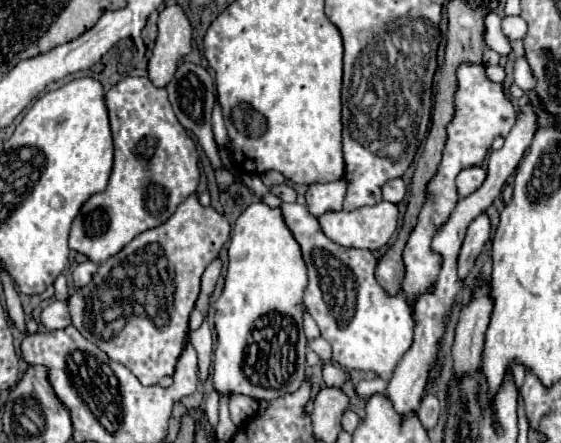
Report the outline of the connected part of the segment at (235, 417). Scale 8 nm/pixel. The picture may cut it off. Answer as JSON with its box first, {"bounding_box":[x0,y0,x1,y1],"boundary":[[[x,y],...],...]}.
{"bounding_box":[230,395,258,425],"boundary":[[[232,395],[230,397],[230,419],[236,425],[242,425],[248,417],[254,417],[258,411],[258,401],[246,395]]]}

